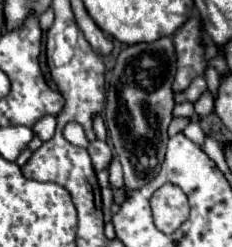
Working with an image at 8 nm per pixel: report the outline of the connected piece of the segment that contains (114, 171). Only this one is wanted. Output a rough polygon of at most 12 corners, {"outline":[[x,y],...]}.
{"outline":[[117,159],[109,165],[109,183],[123,187],[123,173]]}

